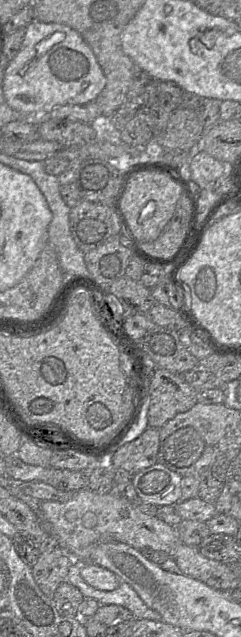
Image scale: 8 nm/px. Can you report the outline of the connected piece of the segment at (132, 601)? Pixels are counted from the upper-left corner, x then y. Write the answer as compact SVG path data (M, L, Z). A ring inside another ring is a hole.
M74 561L69 568L66 581L77 587L84 598L92 598L101 605L116 604L128 609L133 618L159 621L161 615L148 607L137 592L126 582L120 582L112 591L98 590L89 585L80 574L81 563Z

